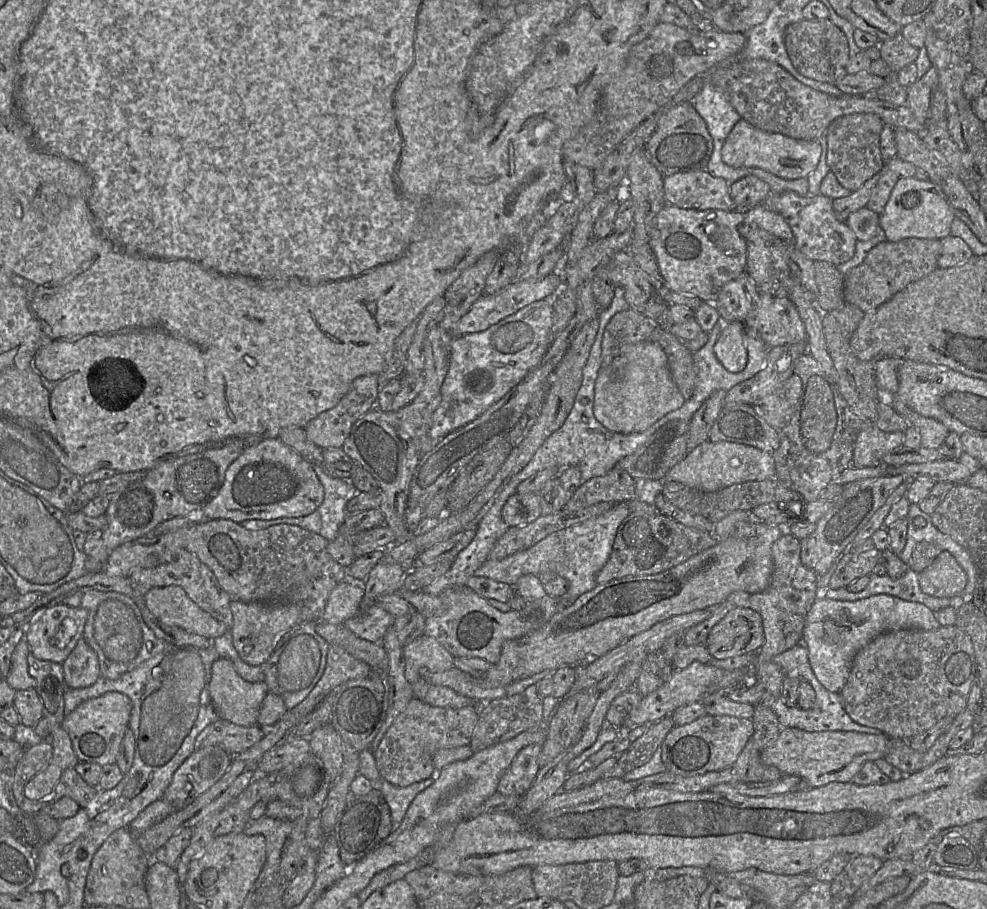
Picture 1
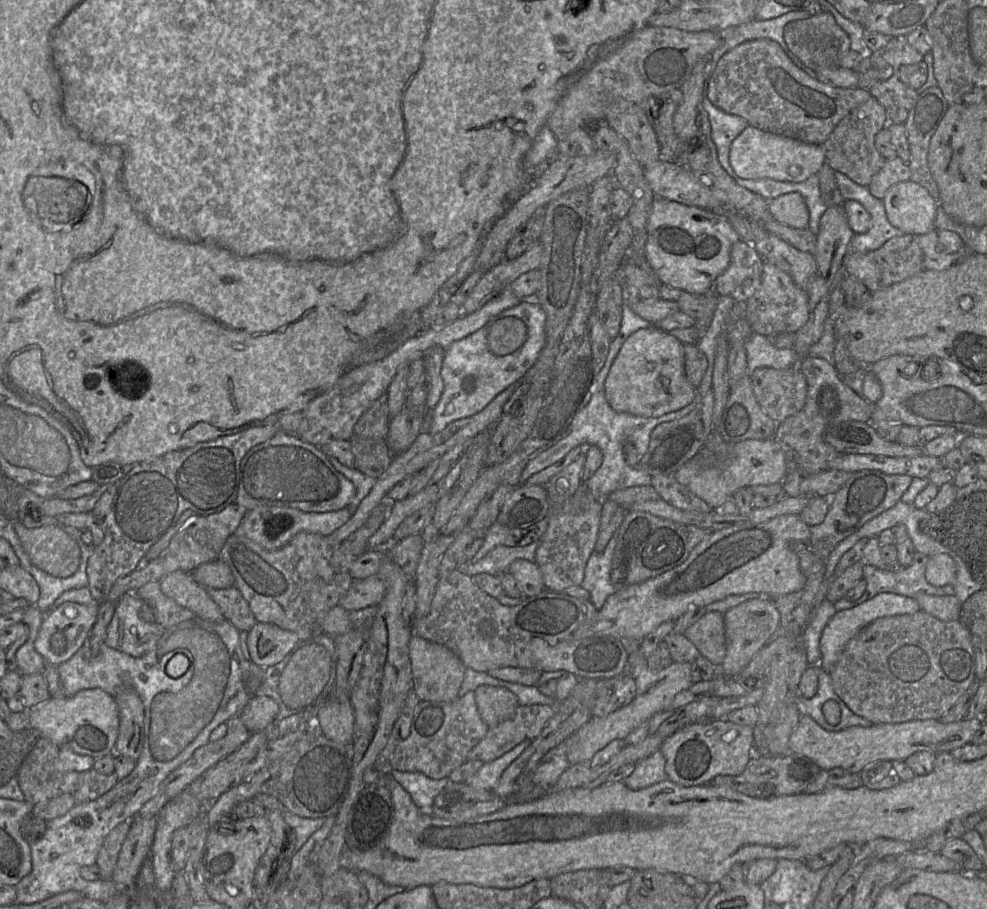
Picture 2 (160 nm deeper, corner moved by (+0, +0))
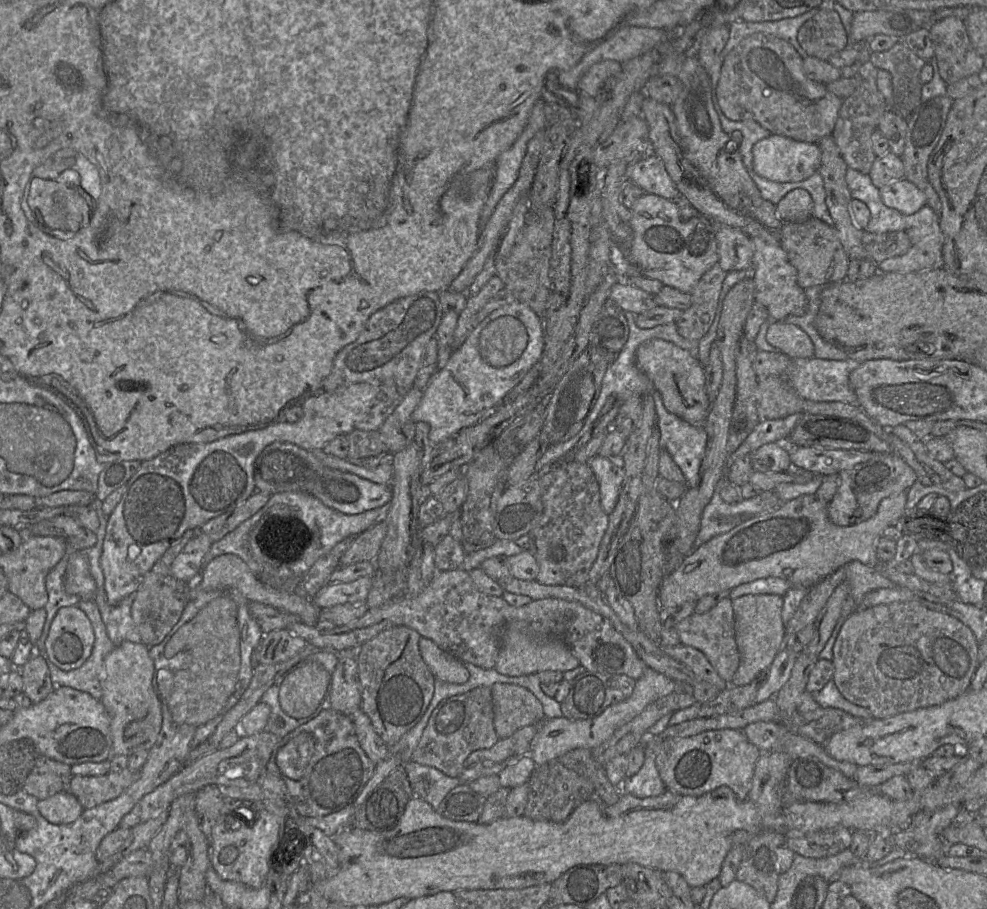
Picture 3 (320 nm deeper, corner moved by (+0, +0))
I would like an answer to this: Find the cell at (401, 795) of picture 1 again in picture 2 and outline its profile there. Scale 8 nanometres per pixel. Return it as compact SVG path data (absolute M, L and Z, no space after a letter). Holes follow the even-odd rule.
M390 772L392 779L411 796L415 805L427 815L431 815L436 796L454 780L448 777L432 779L421 772Z

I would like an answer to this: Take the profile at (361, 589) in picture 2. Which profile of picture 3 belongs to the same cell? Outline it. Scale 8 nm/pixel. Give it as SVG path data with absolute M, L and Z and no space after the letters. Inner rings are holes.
M372 576L358 578L348 583L327 583L311 600L321 609L344 603L366 602L371 586Z

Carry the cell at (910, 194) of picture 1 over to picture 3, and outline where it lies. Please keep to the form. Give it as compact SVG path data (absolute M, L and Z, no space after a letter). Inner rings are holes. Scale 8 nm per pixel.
M904 178L879 188L879 195L885 206L904 215L912 215L926 205L925 194Z

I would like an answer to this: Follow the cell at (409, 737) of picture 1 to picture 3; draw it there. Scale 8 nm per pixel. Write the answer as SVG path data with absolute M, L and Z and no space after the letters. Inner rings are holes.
M477 687L442 700L432 712L411 761L437 768L450 777L460 777L464 762L475 750L489 748L498 741L490 687Z

